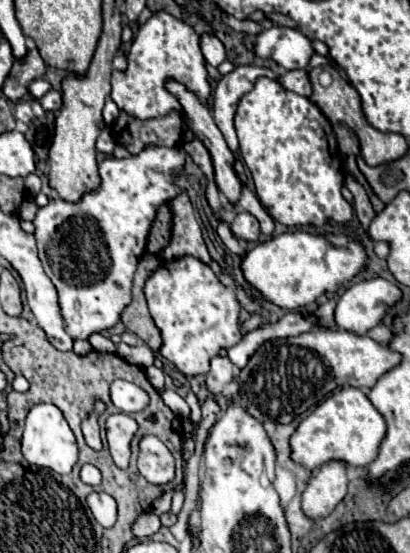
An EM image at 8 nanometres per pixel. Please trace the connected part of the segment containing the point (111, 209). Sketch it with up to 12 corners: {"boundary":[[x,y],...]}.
{"boundary":[[186,153],[106,157],[100,187],[38,209],[72,339],[120,321]]}

